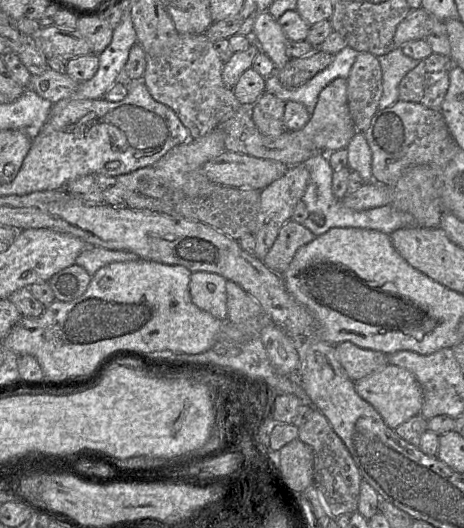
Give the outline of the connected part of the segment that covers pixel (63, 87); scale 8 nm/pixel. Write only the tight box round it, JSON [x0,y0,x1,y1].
[29,68,78,105]

